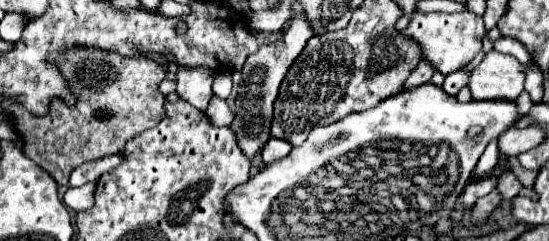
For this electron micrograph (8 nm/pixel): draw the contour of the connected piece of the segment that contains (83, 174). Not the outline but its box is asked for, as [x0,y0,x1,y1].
[70,153,122,187]

